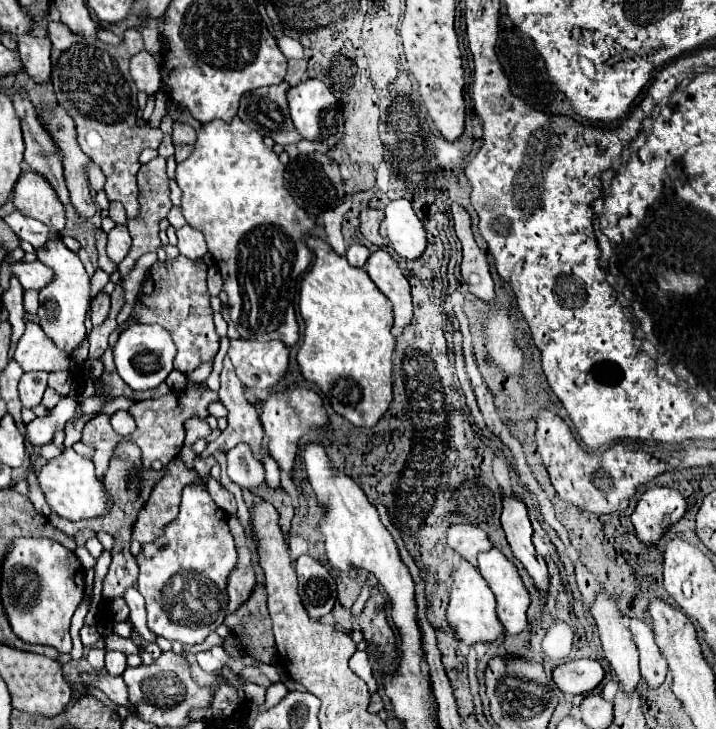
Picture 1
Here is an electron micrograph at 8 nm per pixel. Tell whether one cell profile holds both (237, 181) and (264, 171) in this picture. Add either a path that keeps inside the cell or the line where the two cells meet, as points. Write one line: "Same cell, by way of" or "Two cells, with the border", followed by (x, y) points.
Same cell, by way of (248, 175)

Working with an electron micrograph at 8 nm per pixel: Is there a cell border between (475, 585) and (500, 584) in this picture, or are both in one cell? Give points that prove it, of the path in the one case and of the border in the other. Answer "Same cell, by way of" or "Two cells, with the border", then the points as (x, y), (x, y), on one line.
Two cells, with the border (477, 567), (480, 575), (486, 580), (488, 587), (490, 587), (495, 595), (496, 613), (499, 624), (503, 625), (505, 633)

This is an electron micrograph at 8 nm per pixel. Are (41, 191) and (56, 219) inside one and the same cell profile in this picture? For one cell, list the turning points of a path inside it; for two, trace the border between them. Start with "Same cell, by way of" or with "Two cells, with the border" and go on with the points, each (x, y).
Same cell, by way of (55, 205)

